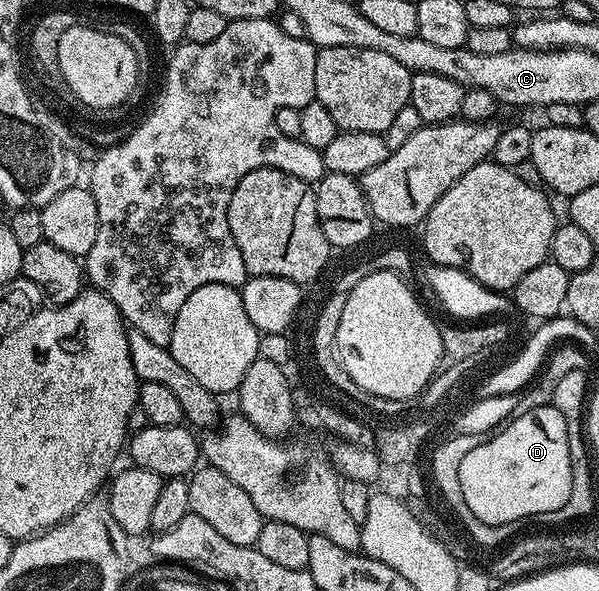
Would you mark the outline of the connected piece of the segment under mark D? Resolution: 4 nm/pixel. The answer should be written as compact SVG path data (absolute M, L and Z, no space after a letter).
M552 404L540 405L527 408L527 414L521 415L518 420L519 426L513 428L506 423L505 436L495 436L495 443L483 445L483 450L474 452L474 456L463 466L467 504L473 508L474 514L487 522L509 522L513 516L525 516L533 514L535 510L558 507L561 504L561 492L569 492L569 460L561 460L561 428L567 426L563 414L559 414Z

